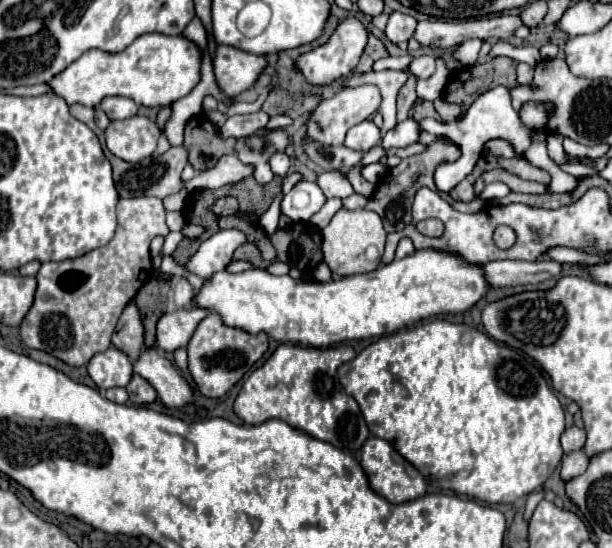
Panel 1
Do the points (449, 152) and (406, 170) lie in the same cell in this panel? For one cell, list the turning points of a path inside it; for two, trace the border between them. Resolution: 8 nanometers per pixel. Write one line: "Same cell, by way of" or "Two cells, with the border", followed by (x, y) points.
Same cell, by way of (425, 157)

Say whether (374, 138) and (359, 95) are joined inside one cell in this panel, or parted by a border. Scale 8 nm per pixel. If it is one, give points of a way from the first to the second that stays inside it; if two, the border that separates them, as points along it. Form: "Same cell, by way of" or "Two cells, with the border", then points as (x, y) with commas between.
Two cells, with the border (343, 145), (343, 143), (345, 142), (347, 131), (352, 126), (355, 126), (356, 124), (363, 122), (364, 120), (371, 119)

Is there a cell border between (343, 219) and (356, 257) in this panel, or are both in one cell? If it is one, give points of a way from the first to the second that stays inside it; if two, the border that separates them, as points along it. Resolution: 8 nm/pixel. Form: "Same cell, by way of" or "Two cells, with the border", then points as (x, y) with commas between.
Same cell, by way of (352, 237)

